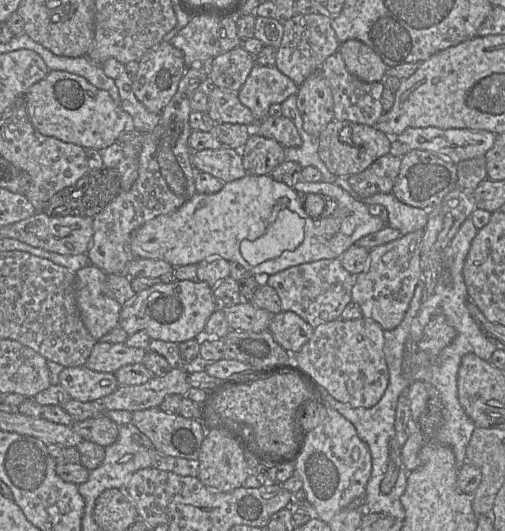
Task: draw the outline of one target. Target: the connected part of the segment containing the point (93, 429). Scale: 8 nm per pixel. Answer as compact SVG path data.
M106 414L73 422L71 428L83 439L97 443L103 447L112 444L118 437L119 425Z

